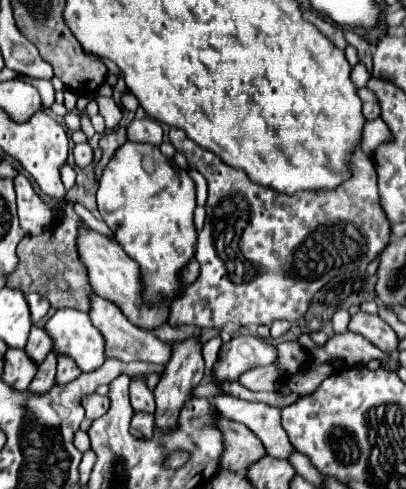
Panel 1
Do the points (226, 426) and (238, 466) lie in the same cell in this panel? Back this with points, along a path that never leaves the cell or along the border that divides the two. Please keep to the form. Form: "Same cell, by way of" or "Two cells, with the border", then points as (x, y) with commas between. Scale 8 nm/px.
Same cell, by way of (236, 447)

